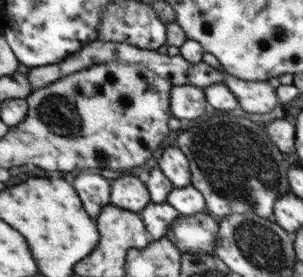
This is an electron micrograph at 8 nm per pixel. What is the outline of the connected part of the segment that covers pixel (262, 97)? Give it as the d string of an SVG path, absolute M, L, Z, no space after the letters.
M204 52L203 62L225 74L224 84L235 95L239 110L253 114L267 114L277 106L276 90L268 81L246 81L229 75L222 64L209 52Z

